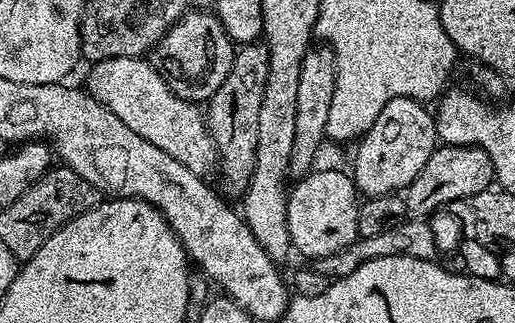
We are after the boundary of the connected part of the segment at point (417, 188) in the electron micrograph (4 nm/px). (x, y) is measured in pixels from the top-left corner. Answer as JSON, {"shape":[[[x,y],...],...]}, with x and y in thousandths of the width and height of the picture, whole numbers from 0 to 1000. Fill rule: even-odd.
{"shape":[[[858,446],[841,471],[837,492],[829,492],[821,529],[806,542],[794,582],[784,588],[786,656],[810,678],[831,675],[872,641],[872,632],[878,638],[893,628],[903,613],[951,582],[959,560],[957,508],[946,467],[938,467],[928,449]]]}

